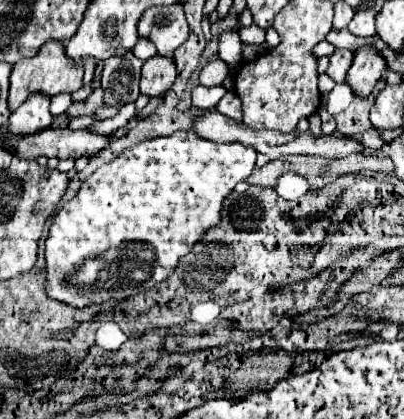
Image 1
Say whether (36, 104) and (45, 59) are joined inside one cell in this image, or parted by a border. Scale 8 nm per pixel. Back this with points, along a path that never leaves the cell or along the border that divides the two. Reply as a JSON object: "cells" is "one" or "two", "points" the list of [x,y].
{"cells":"two","points":[[10,114],[13,114],[29,98],[29,95],[32,95],[33,93],[41,93],[41,95],[46,95],[47,97],[51,98]]}

